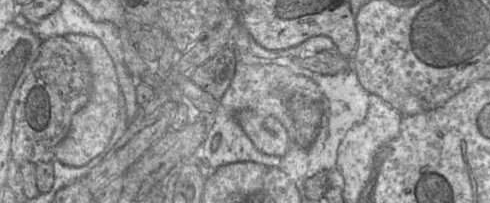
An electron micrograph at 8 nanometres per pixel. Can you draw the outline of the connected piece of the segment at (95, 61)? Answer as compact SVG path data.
M70 33L64 37L87 59L91 71L91 90L87 103L73 115L66 137L55 149L55 157L65 165L81 167L104 150L115 129L120 134L124 133L127 126L126 105L113 60L102 42L85 34Z

